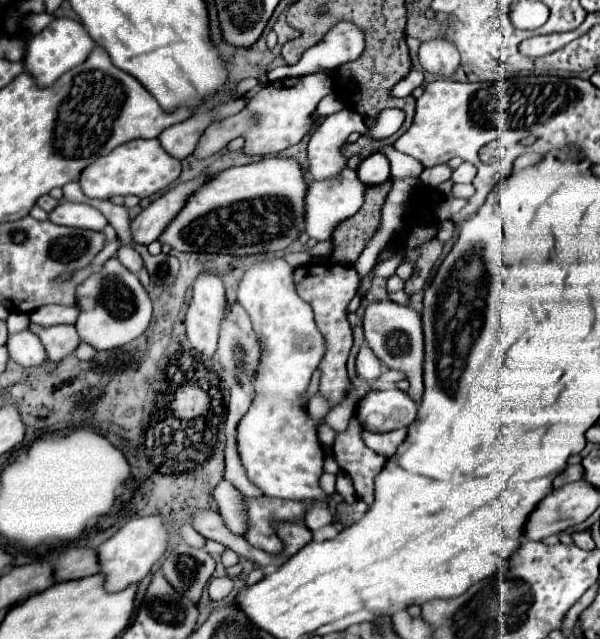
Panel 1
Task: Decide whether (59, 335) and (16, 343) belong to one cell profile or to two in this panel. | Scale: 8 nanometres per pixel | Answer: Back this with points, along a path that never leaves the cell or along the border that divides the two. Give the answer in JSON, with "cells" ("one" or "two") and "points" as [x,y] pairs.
{"cells":"two","points":[[28,329],[37,334],[41,339],[47,353],[47,361]]}

